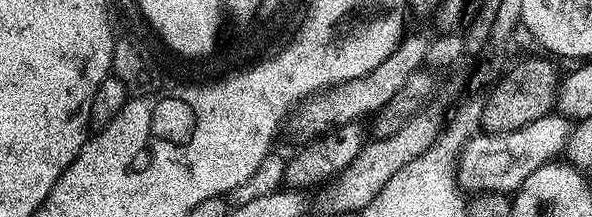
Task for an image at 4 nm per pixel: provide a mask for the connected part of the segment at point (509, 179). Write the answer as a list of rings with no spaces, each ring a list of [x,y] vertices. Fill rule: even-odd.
[[[548,115],[499,136],[479,135],[464,146],[457,164],[457,184],[471,195],[481,193],[514,194],[537,171],[537,167],[558,158],[572,132],[572,122],[562,115]]]

